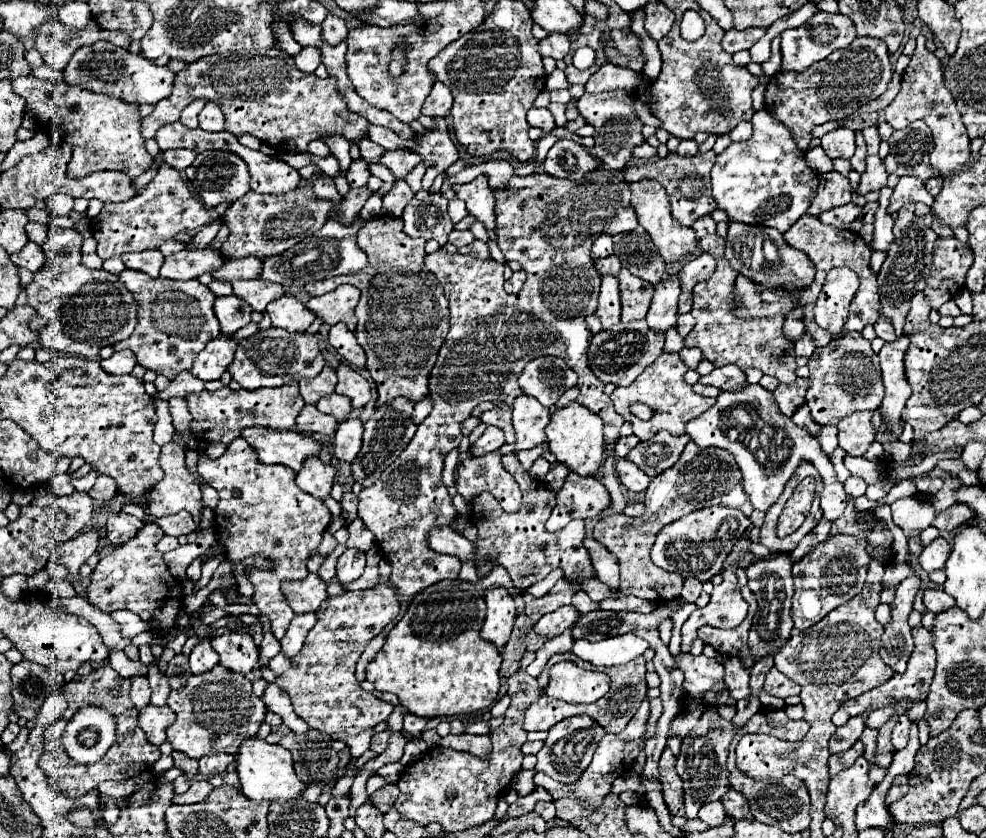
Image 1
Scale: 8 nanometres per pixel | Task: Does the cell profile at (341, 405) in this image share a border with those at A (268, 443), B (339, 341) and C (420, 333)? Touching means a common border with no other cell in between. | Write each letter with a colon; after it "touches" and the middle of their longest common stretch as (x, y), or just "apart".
A: apart
B: apart
C: apart

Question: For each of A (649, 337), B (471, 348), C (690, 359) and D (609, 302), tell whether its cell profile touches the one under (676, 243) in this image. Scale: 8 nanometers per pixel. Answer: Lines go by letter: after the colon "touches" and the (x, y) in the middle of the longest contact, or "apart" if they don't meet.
A: apart
B: touches (631, 205)
C: apart
D: apart

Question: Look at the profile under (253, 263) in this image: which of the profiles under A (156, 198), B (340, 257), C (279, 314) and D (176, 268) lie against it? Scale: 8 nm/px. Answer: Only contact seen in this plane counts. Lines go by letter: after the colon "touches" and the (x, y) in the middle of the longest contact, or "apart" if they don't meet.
A: apart
B: touches (260, 267)
C: apart
D: touches (220, 266)

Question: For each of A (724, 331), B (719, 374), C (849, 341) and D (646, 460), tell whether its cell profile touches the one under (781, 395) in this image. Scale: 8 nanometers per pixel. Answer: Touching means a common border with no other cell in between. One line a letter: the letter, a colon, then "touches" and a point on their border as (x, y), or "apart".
A: touches (787, 383)
B: apart
C: touches (808, 390)
D: apart

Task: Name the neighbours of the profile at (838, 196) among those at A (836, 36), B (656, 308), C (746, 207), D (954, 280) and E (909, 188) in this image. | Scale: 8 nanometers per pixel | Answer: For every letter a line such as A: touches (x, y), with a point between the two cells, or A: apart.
A: apart
B: apart
C: touches (815, 194)
D: apart
E: apart

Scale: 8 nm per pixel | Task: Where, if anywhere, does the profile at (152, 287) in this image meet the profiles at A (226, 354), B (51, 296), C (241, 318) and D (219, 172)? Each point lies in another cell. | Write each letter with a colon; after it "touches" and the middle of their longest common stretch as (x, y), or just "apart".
A: touches (203, 348)
B: touches (134, 305)
C: touches (215, 315)
D: apart

